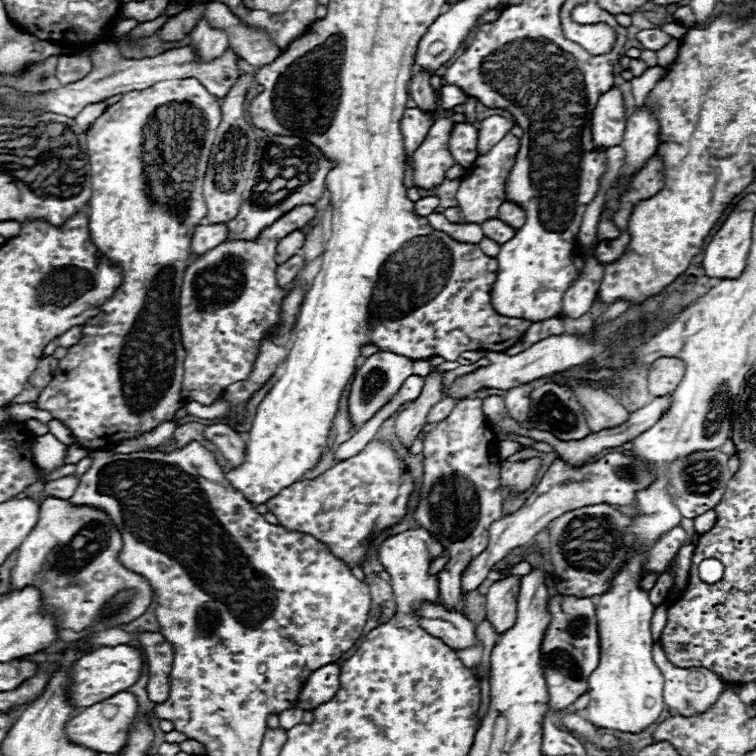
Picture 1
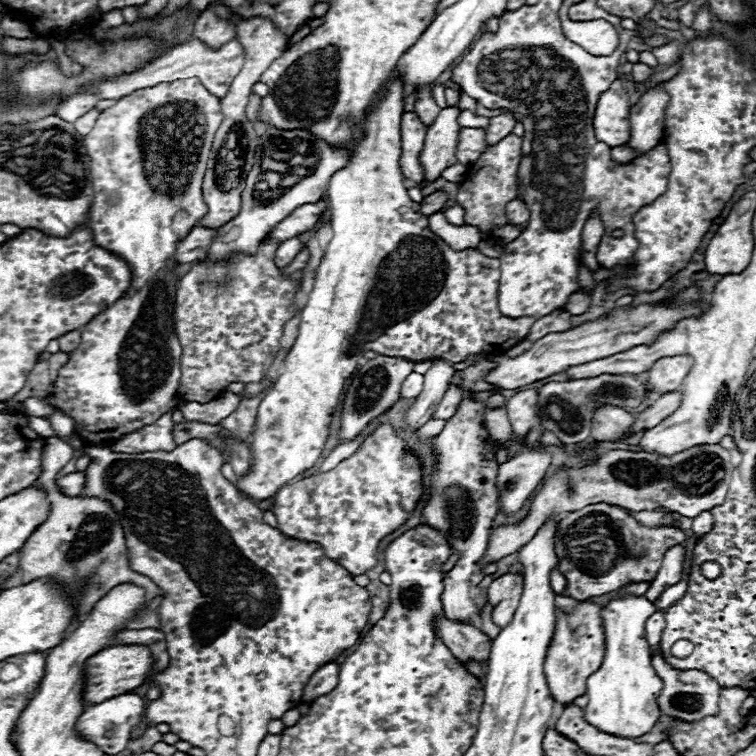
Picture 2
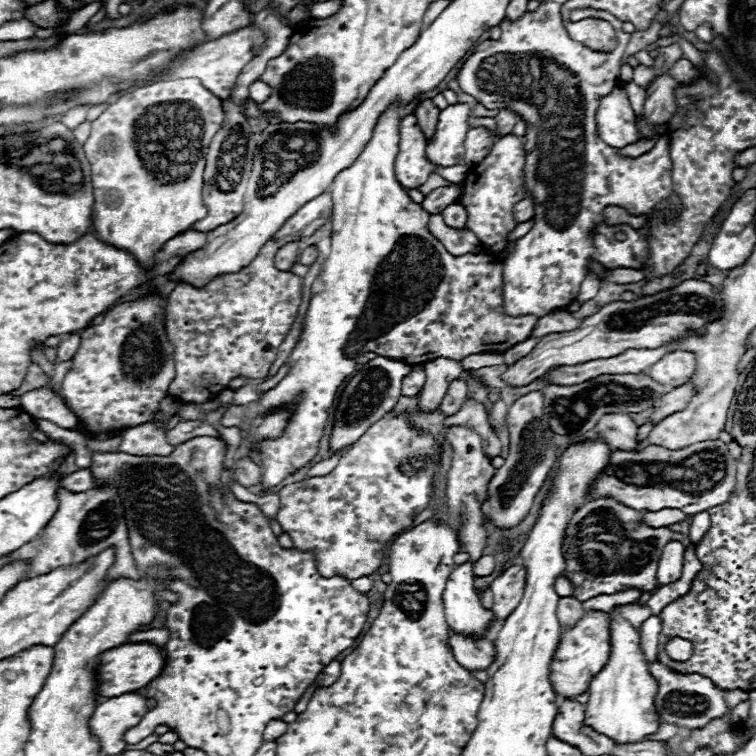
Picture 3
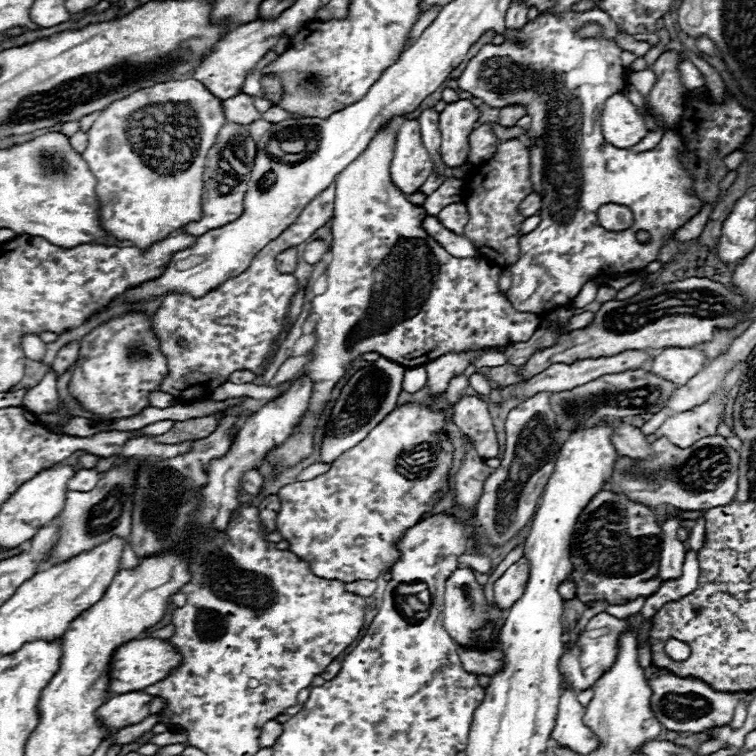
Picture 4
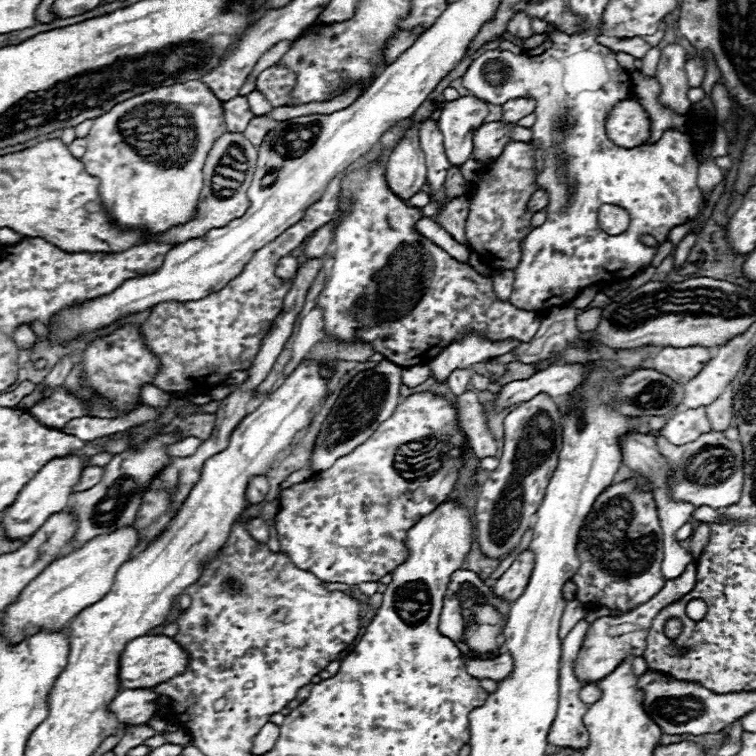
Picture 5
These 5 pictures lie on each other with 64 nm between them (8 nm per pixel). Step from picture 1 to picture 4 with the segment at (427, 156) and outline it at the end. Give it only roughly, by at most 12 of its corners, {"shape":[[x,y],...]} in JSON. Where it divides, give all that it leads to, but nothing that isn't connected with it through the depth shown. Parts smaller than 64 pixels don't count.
{"shape":[[470,100],[440,112],[440,158],[468,160],[468,136],[480,118]]}

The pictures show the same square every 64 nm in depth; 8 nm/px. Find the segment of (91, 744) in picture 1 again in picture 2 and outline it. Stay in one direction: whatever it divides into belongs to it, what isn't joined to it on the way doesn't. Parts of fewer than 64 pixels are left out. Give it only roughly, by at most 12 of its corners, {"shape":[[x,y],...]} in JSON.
{"shape":[[120,694],[88,706],[74,730],[104,754],[126,748],[144,700]]}

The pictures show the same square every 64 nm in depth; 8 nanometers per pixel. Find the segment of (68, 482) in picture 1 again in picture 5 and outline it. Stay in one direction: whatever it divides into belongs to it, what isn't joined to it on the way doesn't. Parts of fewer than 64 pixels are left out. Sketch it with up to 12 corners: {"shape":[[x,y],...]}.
{"shape":[[84,468],[74,492],[96,486],[102,480],[104,468]]}

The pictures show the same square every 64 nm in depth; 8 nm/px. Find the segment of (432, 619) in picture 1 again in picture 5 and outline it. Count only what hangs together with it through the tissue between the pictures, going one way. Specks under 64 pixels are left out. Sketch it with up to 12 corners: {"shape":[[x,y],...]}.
{"shape":[[510,654],[466,658],[470,676],[498,682],[512,672]]}

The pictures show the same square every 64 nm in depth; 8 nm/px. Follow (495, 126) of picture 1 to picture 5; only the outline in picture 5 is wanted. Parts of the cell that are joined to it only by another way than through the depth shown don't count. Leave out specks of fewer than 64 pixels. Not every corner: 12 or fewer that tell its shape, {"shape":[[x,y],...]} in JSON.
{"shape":[[508,100],[502,106],[502,122],[516,124],[532,114],[536,102]]}

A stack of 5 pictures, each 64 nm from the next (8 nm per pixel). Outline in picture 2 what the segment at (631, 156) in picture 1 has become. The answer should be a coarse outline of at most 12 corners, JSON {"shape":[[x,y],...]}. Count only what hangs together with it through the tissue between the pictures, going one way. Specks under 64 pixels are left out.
{"shape":[[658,84],[632,106],[638,156],[662,140],[668,94]]}

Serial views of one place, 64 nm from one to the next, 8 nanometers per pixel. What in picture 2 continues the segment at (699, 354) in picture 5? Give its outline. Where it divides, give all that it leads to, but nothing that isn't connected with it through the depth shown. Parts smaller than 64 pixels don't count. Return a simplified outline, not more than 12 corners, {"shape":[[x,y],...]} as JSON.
{"shape":[[666,356],[648,370],[654,392],[674,392],[690,372],[690,356]]}

